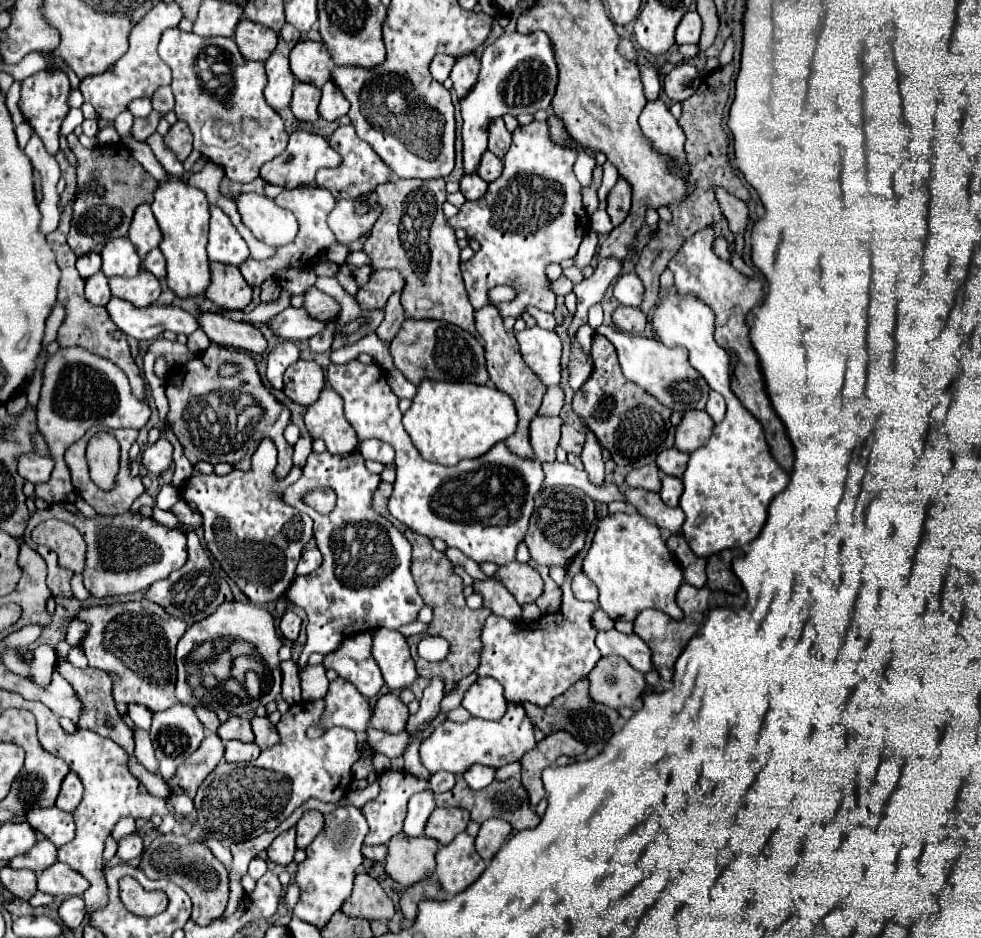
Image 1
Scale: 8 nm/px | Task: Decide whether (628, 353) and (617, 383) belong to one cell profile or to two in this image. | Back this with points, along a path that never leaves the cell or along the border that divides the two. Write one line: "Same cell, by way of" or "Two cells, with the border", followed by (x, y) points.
Two cells, with the border (596, 332), (606, 336), (615, 346), (618, 361), (625, 378), (638, 384), (644, 391), (654, 396), (663, 406), (670, 408), (672, 412)

